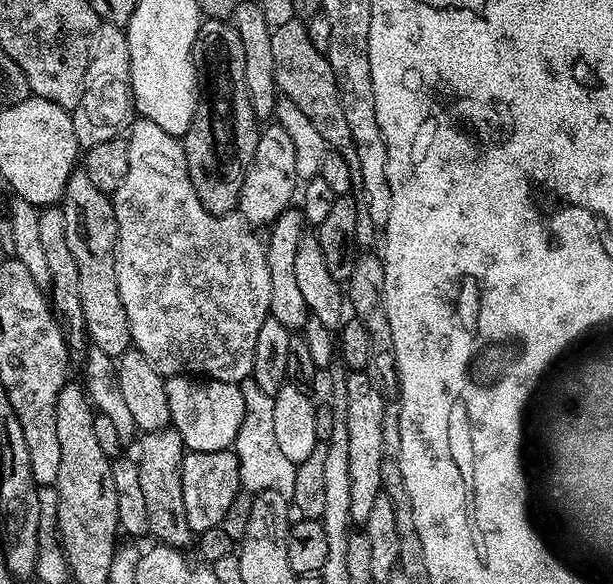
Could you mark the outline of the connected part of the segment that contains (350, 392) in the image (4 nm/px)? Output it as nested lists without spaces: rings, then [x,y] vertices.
[[[351,372],[345,378],[347,384],[347,427],[349,428],[349,512],[352,523],[365,524],[369,520],[369,511],[373,500],[383,493],[381,464],[383,463],[383,408],[385,399],[376,379],[367,372]]]

